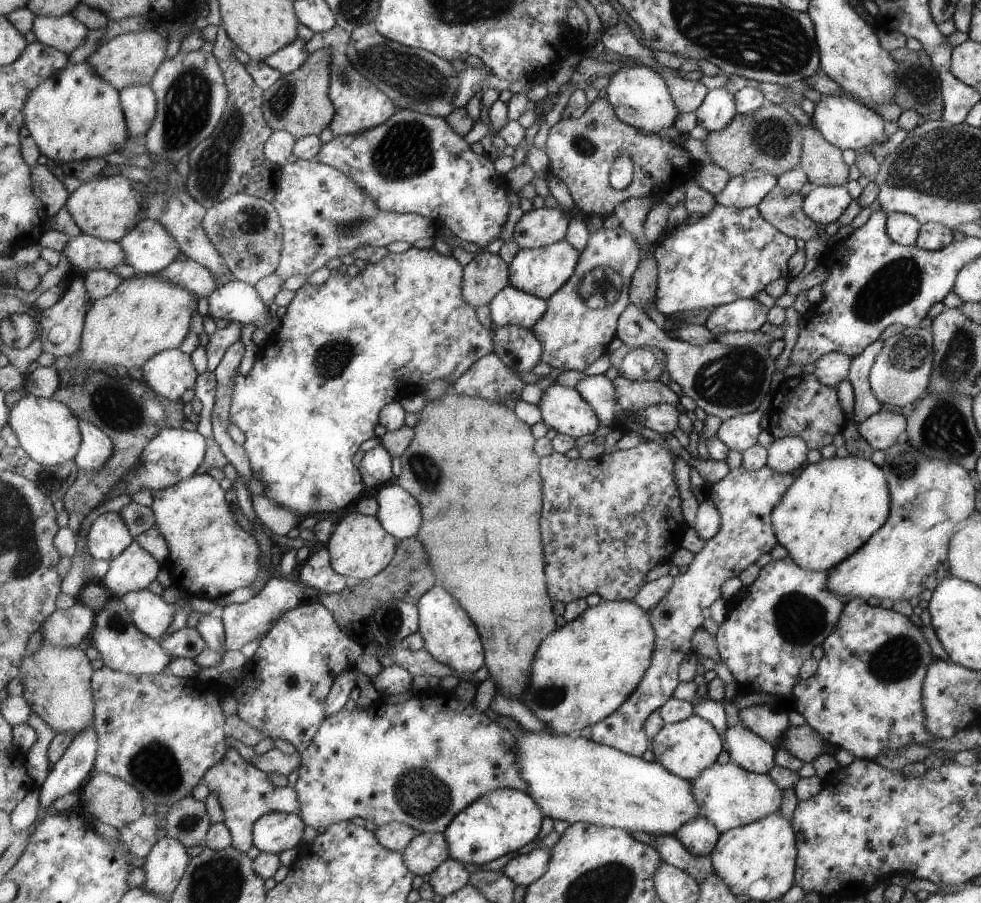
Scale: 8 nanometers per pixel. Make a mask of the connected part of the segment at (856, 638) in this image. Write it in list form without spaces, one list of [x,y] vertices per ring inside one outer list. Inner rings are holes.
[[[859,598],[849,599],[842,608],[835,630],[820,644],[823,655],[813,676],[799,678],[790,692],[789,708],[799,712],[815,732],[835,750],[847,750],[855,759],[874,760],[883,751],[923,744],[933,736],[926,729],[922,688],[931,662],[929,644],[921,631],[905,615],[893,609],[867,605]]]

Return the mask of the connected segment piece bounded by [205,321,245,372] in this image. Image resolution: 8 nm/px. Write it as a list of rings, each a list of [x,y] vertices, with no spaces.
[[[230,321],[224,329],[215,330],[205,346],[208,360],[207,370],[215,372],[229,347],[242,338],[244,326],[241,321]]]

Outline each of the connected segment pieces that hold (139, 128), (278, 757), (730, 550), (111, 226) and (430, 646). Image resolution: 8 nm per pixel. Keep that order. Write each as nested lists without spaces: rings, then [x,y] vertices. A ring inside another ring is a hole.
[[[137,83],[121,89],[120,93],[129,134],[133,137],[145,137],[157,116],[156,92],[150,84]]]
[[[240,742],[237,750],[248,763],[254,764],[260,771],[268,773],[279,773],[289,776],[293,770],[297,771],[302,763],[303,751],[299,750],[288,755],[274,746],[270,751],[257,755],[253,747],[243,745]]]
[[[739,465],[729,470],[719,482],[712,484],[708,497],[720,514],[719,530],[715,536],[706,540],[699,554],[686,557],[687,572],[677,576],[667,596],[648,610],[656,630],[654,659],[649,670],[625,704],[596,725],[584,728],[579,736],[636,757],[643,756],[652,748],[653,742],[646,731],[647,719],[654,710],[660,709],[674,697],[674,692],[681,683],[682,662],[687,656],[694,654],[691,638],[703,624],[703,608],[709,607],[720,597],[719,588],[725,580],[737,576],[743,568],[753,564],[762,554],[769,553],[777,544],[769,514],[772,514],[778,500],[794,480],[793,473],[781,474],[767,465],[754,471],[748,471]]]
[[[123,175],[97,178],[81,184],[68,198],[68,209],[83,233],[105,240],[120,241],[142,222],[143,194],[133,188],[133,181]]]
[[[434,586],[418,601],[420,610],[420,633],[426,642],[426,649],[442,663],[452,666],[457,676],[477,672],[486,664],[486,648],[475,621],[466,608],[444,586]]]

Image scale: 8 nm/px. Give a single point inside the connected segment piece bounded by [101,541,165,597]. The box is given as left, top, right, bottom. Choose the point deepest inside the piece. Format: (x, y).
(136, 568)

